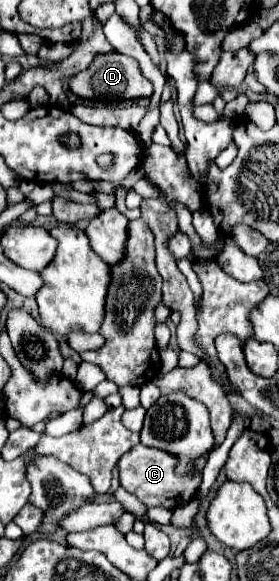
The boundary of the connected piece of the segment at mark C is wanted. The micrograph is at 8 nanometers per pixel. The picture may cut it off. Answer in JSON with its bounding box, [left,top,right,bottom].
[119,445,205,507]

